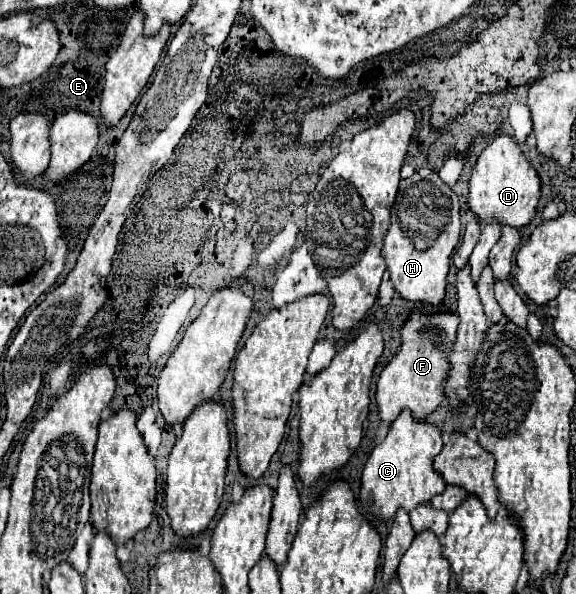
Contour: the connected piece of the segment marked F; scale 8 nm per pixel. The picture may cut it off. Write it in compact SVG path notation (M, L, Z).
M412 313L410 319L402 327L402 349L396 357L384 367L378 383L376 383L376 405L380 421L390 425L404 409L408 409L414 421L426 419L436 407L444 401L442 383L448 375L446 357L456 337L458 315L452 313L438 313L438 315L424 315Z

